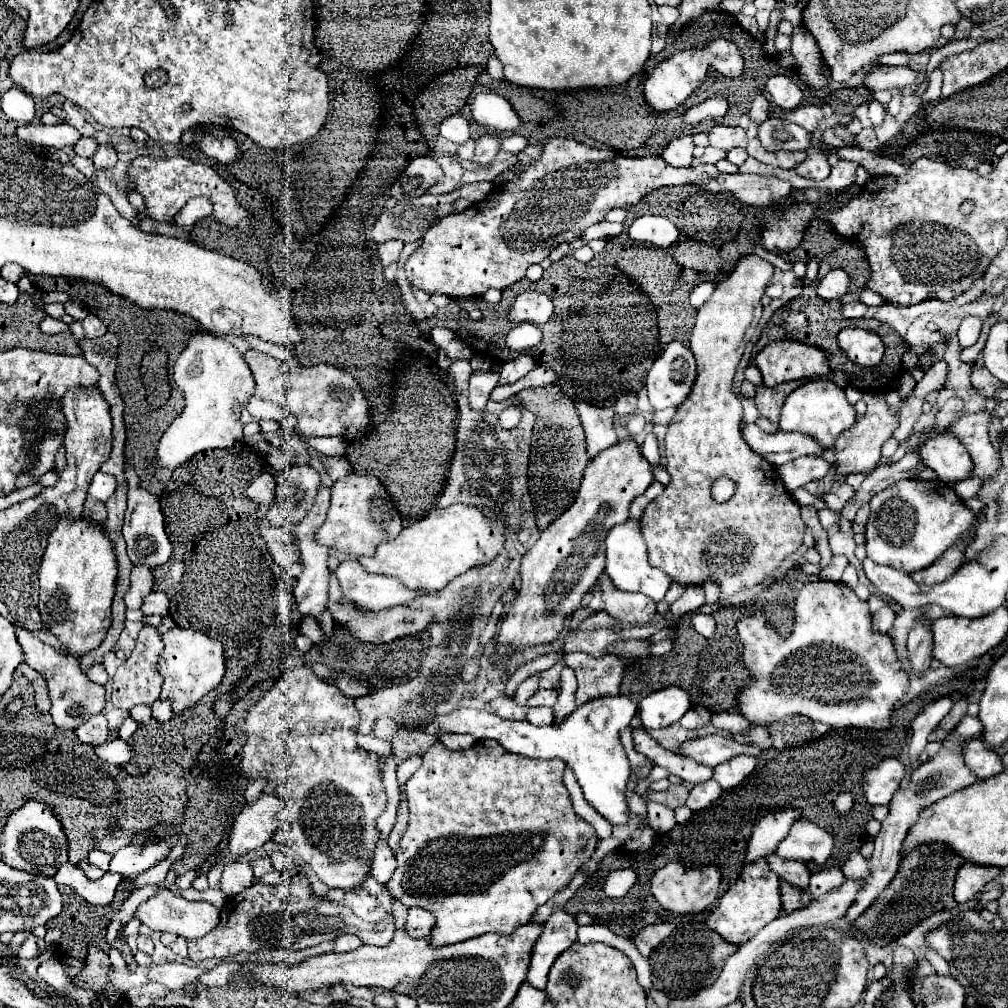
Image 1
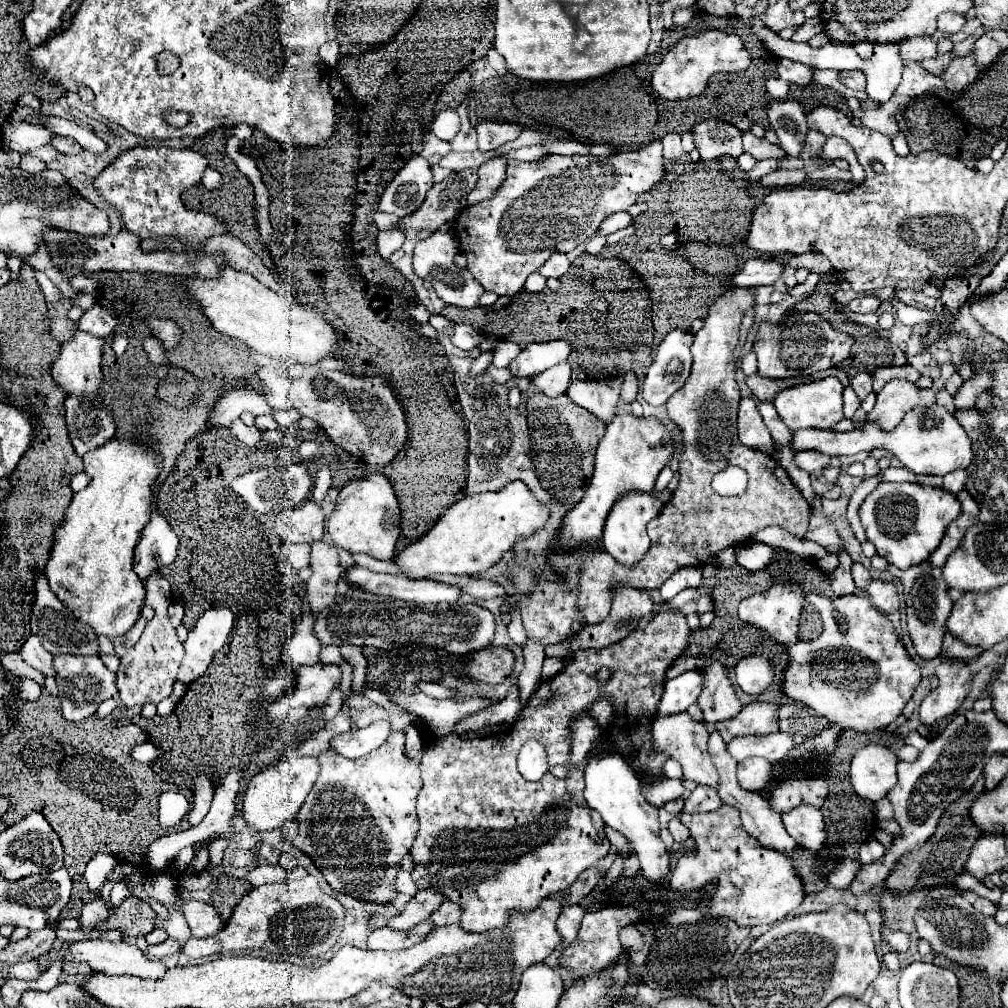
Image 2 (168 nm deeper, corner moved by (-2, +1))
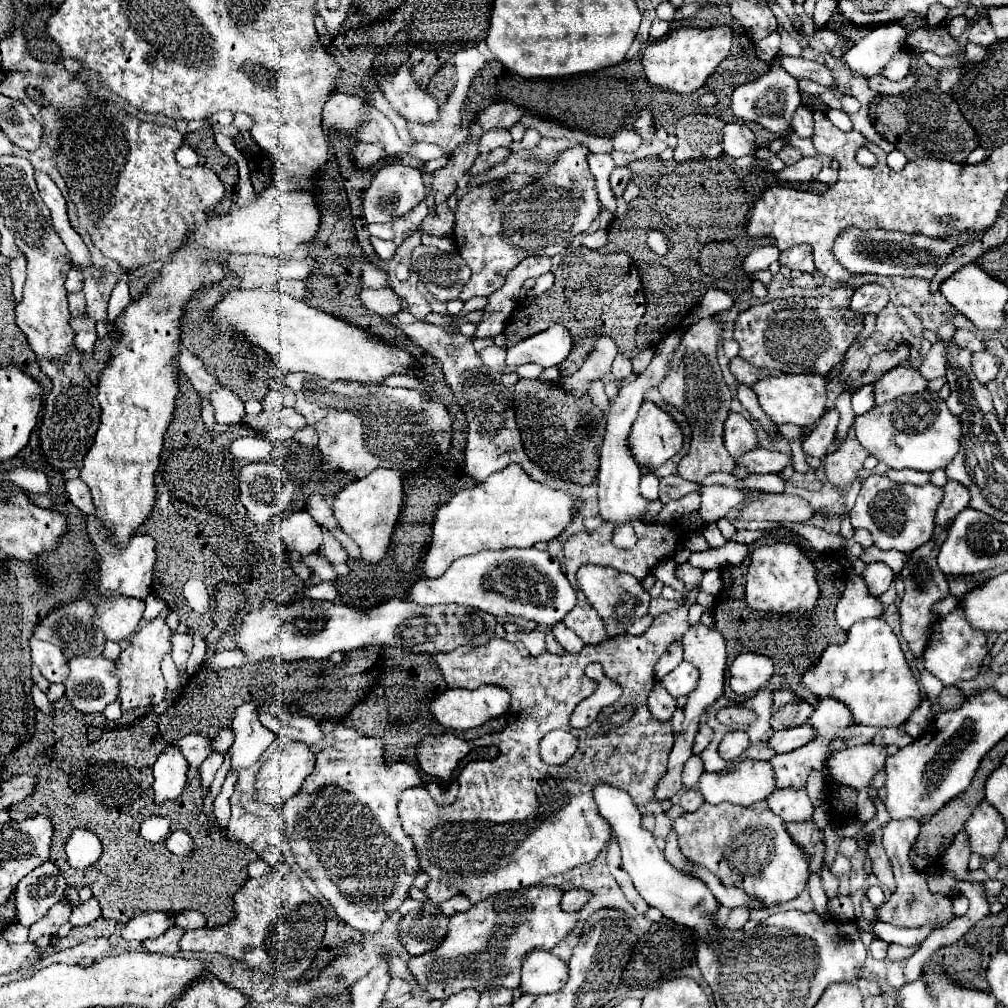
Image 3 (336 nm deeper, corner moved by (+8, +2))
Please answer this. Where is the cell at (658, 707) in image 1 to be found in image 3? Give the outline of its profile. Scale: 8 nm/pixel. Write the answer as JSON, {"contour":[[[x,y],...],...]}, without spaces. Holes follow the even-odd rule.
{"contour":[[[681,662],[673,672],[661,678],[663,686],[669,690],[673,698],[691,694],[697,686],[697,680],[699,680],[699,670],[695,670],[695,666],[691,666],[689,662]]]}

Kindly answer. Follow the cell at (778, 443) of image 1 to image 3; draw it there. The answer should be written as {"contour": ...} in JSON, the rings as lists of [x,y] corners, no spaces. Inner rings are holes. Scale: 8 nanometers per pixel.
{"contour":[[[931,390],[913,396],[903,394],[903,398],[897,398],[895,402],[873,406],[869,412],[855,416],[853,428],[859,444],[877,460],[895,470],[913,468],[933,472],[937,468],[945,468],[957,454],[961,442],[959,418],[955,418],[945,400]]]}

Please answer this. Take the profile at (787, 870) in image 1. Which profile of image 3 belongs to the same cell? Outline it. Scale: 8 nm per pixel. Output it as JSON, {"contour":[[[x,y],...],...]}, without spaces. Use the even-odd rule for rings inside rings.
{"contour":[[[701,722],[701,724],[699,724],[699,730],[697,730],[697,736],[695,736],[693,752],[695,752],[695,754],[701,754],[701,752],[705,750],[705,746],[711,742],[711,738],[713,738],[713,730],[711,730],[705,722]]]}

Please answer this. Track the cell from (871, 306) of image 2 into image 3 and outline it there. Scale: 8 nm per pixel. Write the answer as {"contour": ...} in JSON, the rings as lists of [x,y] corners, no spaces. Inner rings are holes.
{"contour":[[[863,284],[851,298],[853,312],[881,312],[889,302],[889,292],[881,284]]]}

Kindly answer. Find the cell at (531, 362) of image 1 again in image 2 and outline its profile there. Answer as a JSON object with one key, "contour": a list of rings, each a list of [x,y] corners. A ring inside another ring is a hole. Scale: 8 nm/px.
{"contour":[[[567,341],[531,343],[511,361],[509,369],[515,377],[531,377],[565,361],[569,351],[571,351],[571,345]]]}

